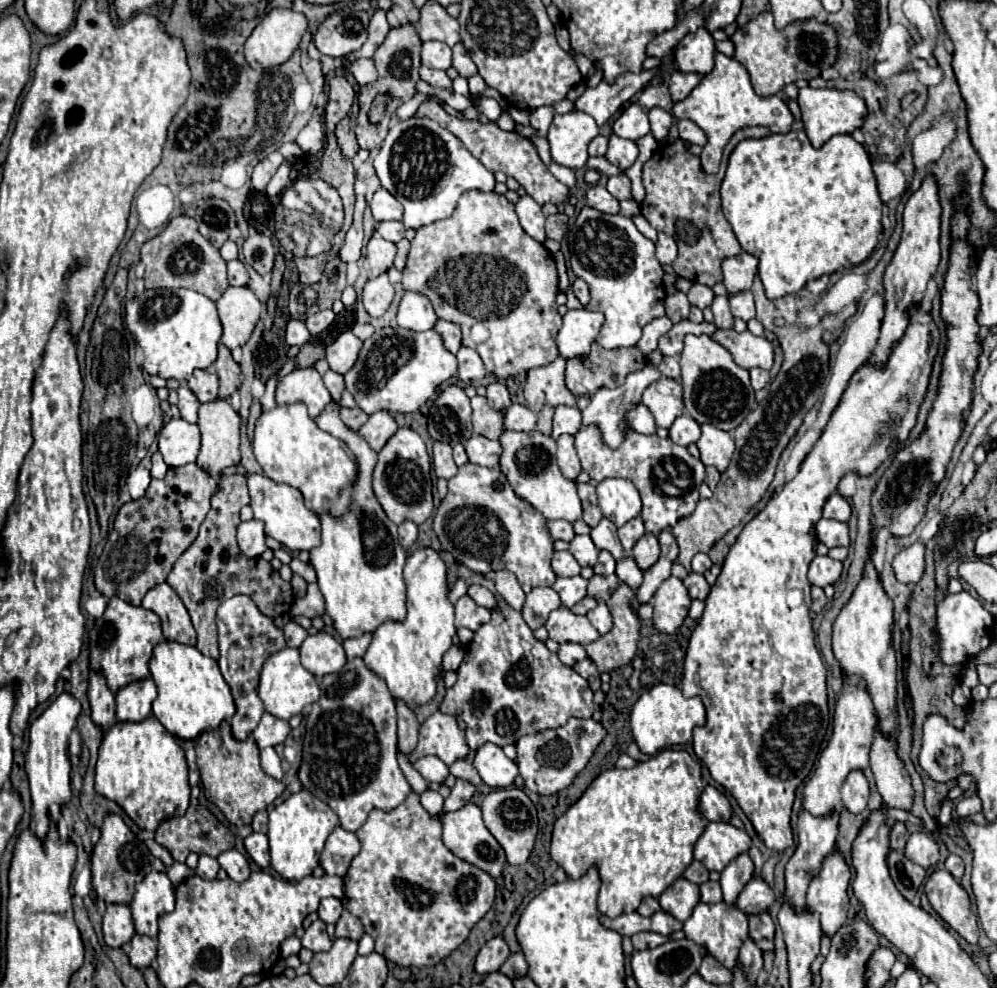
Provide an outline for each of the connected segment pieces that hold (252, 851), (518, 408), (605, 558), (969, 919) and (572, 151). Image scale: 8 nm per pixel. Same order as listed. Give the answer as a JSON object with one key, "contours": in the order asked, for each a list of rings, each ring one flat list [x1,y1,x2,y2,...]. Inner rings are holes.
{"contours":[[[255,832,249,834,245,838,245,850,257,866,261,866,261,868,269,866,269,844,267,844,265,834,255,834]],[[511,404,511,406,505,410,503,422,505,422,505,428,507,428,507,430,523,430,523,432,531,432,531,430,535,430,537,414,531,412,527,406]],[[601,550,599,560,597,560,597,564,593,566,593,570,595,570,595,574,601,574,601,576,615,574,615,558,613,558,609,552]],[[935,870,925,882,925,894,933,910,969,944,977,944,977,916,971,914,971,902,963,886,945,870]],[[573,110,567,114,555,114,547,136,553,160,571,170,583,168,589,158,587,146,597,134,599,126,585,112]]]}

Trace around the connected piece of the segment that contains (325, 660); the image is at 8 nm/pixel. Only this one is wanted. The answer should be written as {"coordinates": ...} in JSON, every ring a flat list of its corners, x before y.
{"coordinates":[[325,632,307,636,299,652,301,652,301,664,315,676,339,672,345,664,343,644]]}

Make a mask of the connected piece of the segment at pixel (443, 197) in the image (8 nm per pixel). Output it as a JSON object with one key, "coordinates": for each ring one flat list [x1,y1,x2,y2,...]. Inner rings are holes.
{"coordinates":[[421,118,403,120,389,130,379,154,375,156,375,172,381,180,381,186,403,204,405,228,415,230,449,218,465,190,481,188,489,192,495,186,493,172,489,172,475,156,471,156,457,136,441,128,435,120]]}

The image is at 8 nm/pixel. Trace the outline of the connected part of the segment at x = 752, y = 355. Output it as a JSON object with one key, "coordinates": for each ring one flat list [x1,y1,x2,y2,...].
{"coordinates":[[717,330,711,338,725,346,741,368,749,370,757,366,771,370,773,366,773,346,765,336,755,336,749,330,745,330,743,334,735,330]]}

